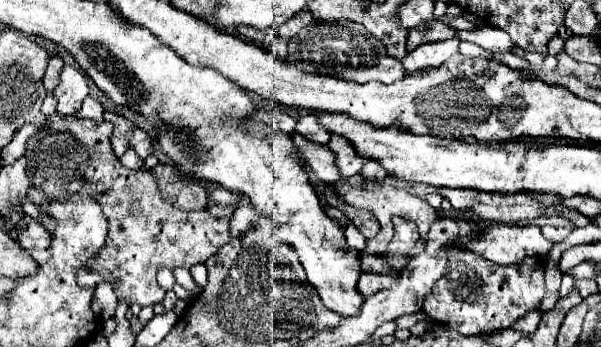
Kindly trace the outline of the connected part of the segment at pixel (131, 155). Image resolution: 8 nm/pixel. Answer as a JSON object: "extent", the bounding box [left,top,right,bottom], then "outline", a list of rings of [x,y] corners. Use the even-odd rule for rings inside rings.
{"extent":[120,148,144,168],"outline":[[[128,148],[128,150],[124,152],[124,156],[120,158],[120,162],[122,162],[126,168],[144,168],[144,160],[138,158],[138,154],[136,154],[132,148]]]}

